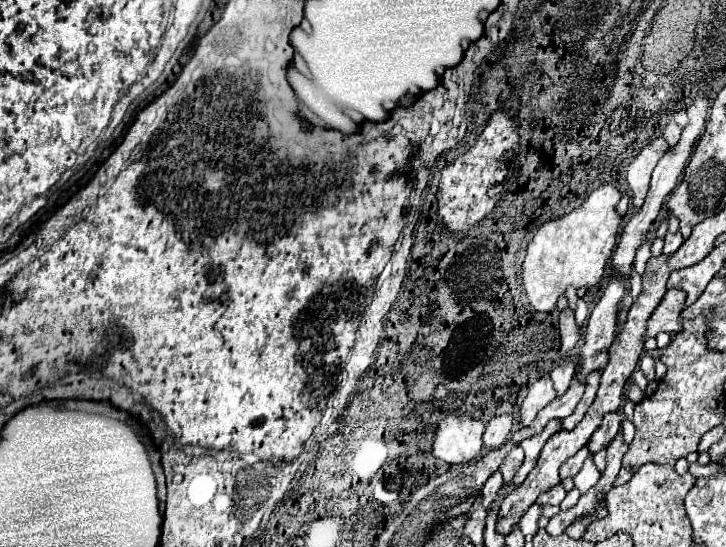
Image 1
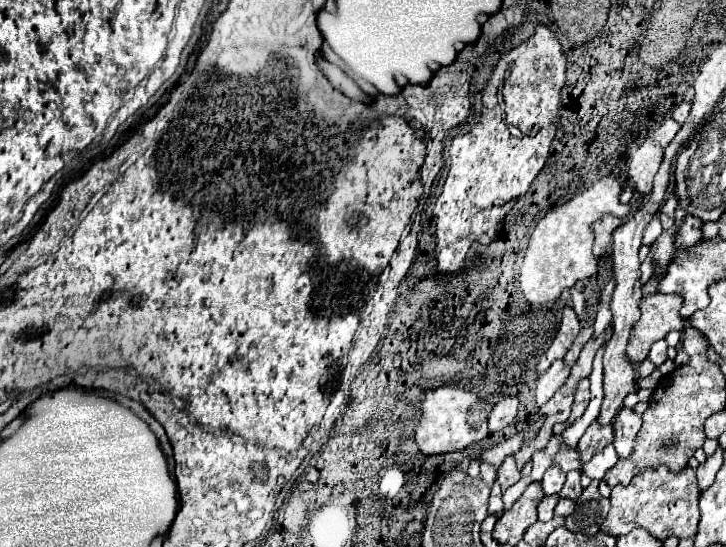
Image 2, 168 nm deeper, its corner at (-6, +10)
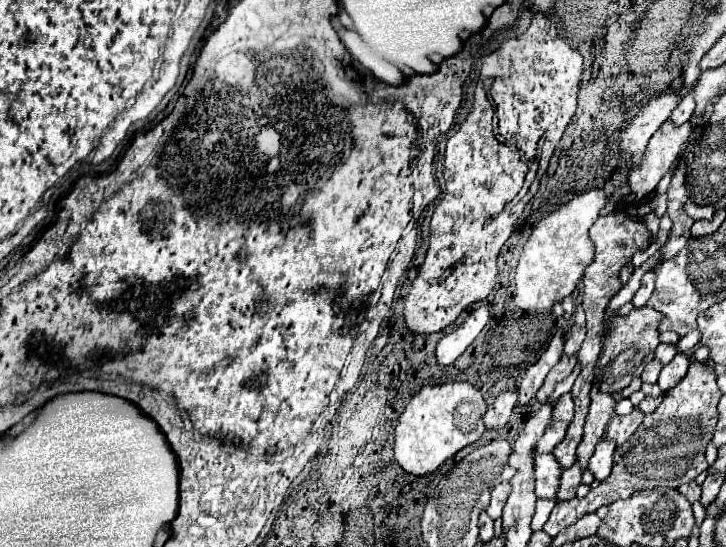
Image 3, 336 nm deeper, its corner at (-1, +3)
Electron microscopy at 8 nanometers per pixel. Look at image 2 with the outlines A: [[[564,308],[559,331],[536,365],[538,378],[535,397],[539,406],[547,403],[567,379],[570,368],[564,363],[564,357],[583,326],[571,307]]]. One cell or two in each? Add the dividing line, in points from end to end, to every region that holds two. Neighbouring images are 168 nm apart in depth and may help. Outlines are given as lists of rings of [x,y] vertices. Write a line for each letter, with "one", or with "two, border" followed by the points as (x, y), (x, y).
A: two, border (563, 359), (557, 358), (538, 376)

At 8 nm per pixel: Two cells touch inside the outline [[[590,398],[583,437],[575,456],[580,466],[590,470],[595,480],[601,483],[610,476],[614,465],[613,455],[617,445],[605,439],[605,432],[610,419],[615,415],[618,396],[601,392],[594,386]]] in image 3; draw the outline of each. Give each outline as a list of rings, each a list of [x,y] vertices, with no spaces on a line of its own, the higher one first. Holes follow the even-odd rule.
[[[594,386],[590,391],[591,403],[586,415],[583,437],[575,453],[580,466],[585,469],[596,445],[605,439],[610,419],[615,415],[618,396],[601,392]]]
[[[603,439],[596,445],[594,453],[589,459],[586,470],[590,470],[594,474],[595,480],[602,482],[610,476],[612,467],[614,465],[613,455],[615,452],[616,444]]]

